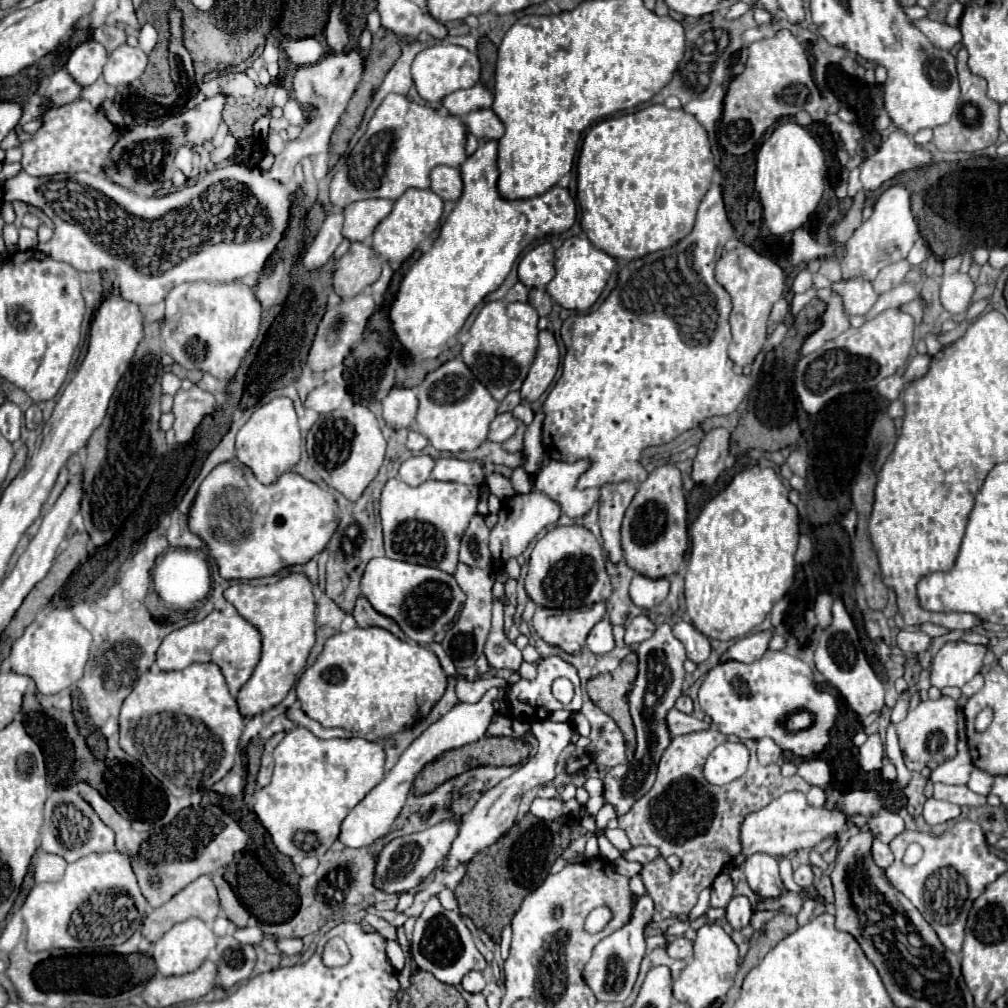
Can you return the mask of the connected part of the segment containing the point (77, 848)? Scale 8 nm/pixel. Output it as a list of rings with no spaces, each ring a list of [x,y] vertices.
[[[74,787],[56,789],[46,801],[44,809],[44,825],[42,825],[42,849],[48,853],[58,853],[68,863],[90,855],[90,853],[106,853],[114,851],[114,833],[106,827],[100,817],[90,809],[90,805],[78,795]]]

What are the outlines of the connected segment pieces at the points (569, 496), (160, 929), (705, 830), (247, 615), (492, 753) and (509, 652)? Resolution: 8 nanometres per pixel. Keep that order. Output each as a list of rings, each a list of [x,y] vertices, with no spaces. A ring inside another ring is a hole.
[[[550,461],[546,467],[540,469],[540,473],[534,475],[534,489],[546,493],[552,501],[560,503],[560,509],[568,517],[582,517],[584,513],[590,511],[590,507],[598,501],[598,489],[576,489],[576,479],[586,471],[588,463],[586,461],[576,461],[576,463],[566,463],[566,461]]]
[[[208,875],[198,877],[180,893],[176,893],[168,903],[148,913],[142,921],[142,935],[156,943],[170,927],[182,923],[190,917],[198,917],[204,923],[212,923],[218,917],[220,905],[212,879]]]
[[[716,727],[672,737],[658,763],[658,777],[652,789],[638,799],[626,815],[618,817],[618,827],[628,835],[632,845],[652,845],[660,851],[654,861],[642,865],[640,877],[646,887],[646,895],[672,915],[688,915],[698,901],[698,893],[712,885],[714,877],[740,853],[738,829],[746,813],[766,807],[772,799],[792,789],[802,793],[810,791],[810,785],[798,775],[784,777],[776,763],[760,765],[756,759],[756,743],[752,741],[744,741],[750,751],[750,765],[746,773],[732,783],[712,787],[702,773],[704,761],[726,739],[738,741],[734,735],[726,737],[718,733]],[[668,855],[680,857],[680,873],[670,875],[670,867],[666,863]]]
[[[290,573],[274,585],[230,585],[224,591],[224,597],[262,635],[262,659],[238,693],[238,707],[242,715],[260,715],[266,707],[272,709],[286,697],[296,681],[296,675],[304,669],[308,653],[314,645],[316,599],[312,593],[312,583],[302,573]]]
[[[482,737],[482,741],[476,741],[474,745],[464,745],[462,749],[454,749],[450,753],[444,753],[442,757],[438,757],[436,761],[428,763],[414,779],[414,795],[424,795],[434,791],[438,785],[442,785],[444,781],[470,771],[474,767],[510,767],[510,765],[518,765],[524,759],[528,759],[530,753],[530,745],[526,745],[524,741],[514,741],[510,737]]]
[[[494,601],[492,609],[492,631],[484,645],[486,661],[492,669],[518,671],[522,663],[522,651],[504,633],[504,611],[500,601]]]

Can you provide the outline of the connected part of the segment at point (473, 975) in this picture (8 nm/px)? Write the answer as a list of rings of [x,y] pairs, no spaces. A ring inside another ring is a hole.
[[[470,971],[464,979],[462,979],[462,987],[468,993],[480,993],[484,989],[484,977],[480,971]]]

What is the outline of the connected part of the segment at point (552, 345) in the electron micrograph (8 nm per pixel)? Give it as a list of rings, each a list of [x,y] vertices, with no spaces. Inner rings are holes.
[[[540,331],[536,359],[520,389],[520,395],[524,401],[528,401],[528,403],[536,401],[550,387],[550,383],[558,371],[558,361],[560,361],[560,353],[558,353],[554,335],[550,331]]]

